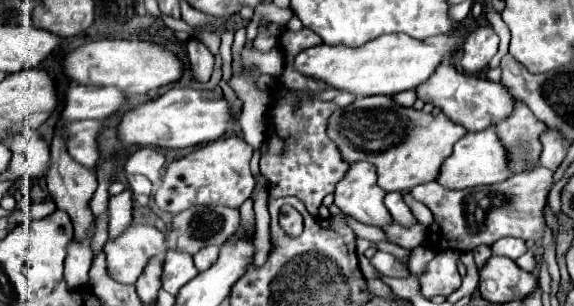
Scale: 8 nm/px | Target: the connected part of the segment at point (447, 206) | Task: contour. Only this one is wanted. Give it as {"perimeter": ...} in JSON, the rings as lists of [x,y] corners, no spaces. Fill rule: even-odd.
{"perimeter":[[[538,166],[530,172],[522,172],[510,176],[504,182],[492,186],[476,186],[468,190],[448,190],[442,188],[438,182],[428,182],[412,188],[412,196],[426,204],[432,214],[434,222],[430,228],[430,244],[438,246],[436,240],[436,224],[440,226],[440,238],[450,240],[450,248],[454,250],[474,250],[478,244],[492,246],[496,240],[514,236],[522,240],[540,240],[542,238],[542,210],[546,206],[548,192],[554,186],[554,172]]]}

